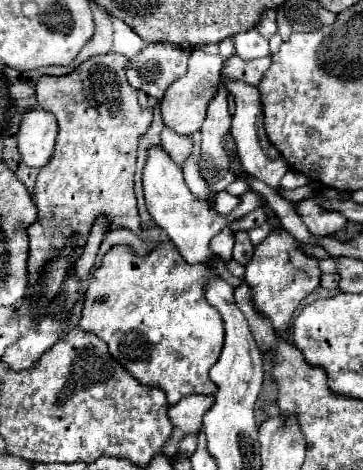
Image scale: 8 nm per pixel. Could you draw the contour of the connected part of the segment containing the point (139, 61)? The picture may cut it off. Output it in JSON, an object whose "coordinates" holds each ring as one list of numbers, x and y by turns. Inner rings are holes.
{"coordinates":[[148,44,126,64,130,86,152,98,162,98,172,82,182,78,188,68,188,56,174,44]]}

